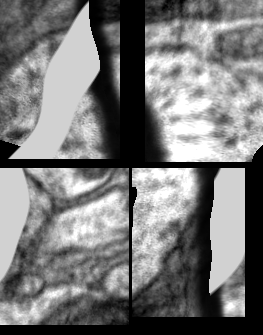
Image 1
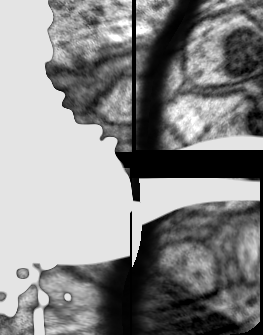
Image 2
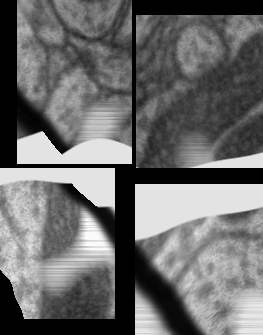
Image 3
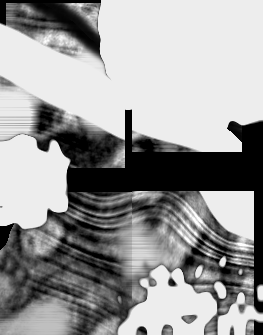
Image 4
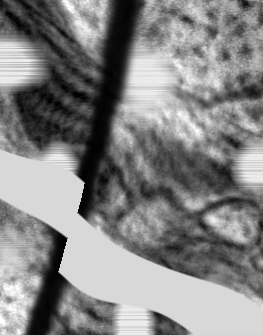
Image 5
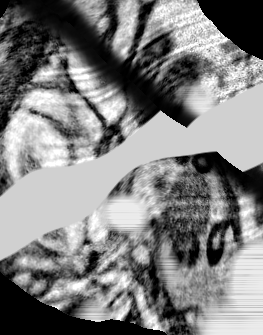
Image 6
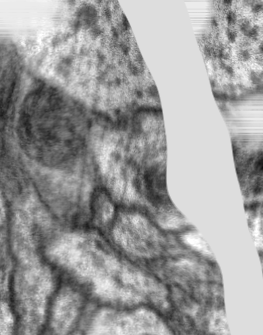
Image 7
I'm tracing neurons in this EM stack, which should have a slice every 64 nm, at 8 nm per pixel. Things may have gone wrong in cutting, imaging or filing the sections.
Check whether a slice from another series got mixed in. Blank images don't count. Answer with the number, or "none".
6

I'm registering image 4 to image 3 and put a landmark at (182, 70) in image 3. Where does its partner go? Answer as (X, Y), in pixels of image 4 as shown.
(60, 228)

